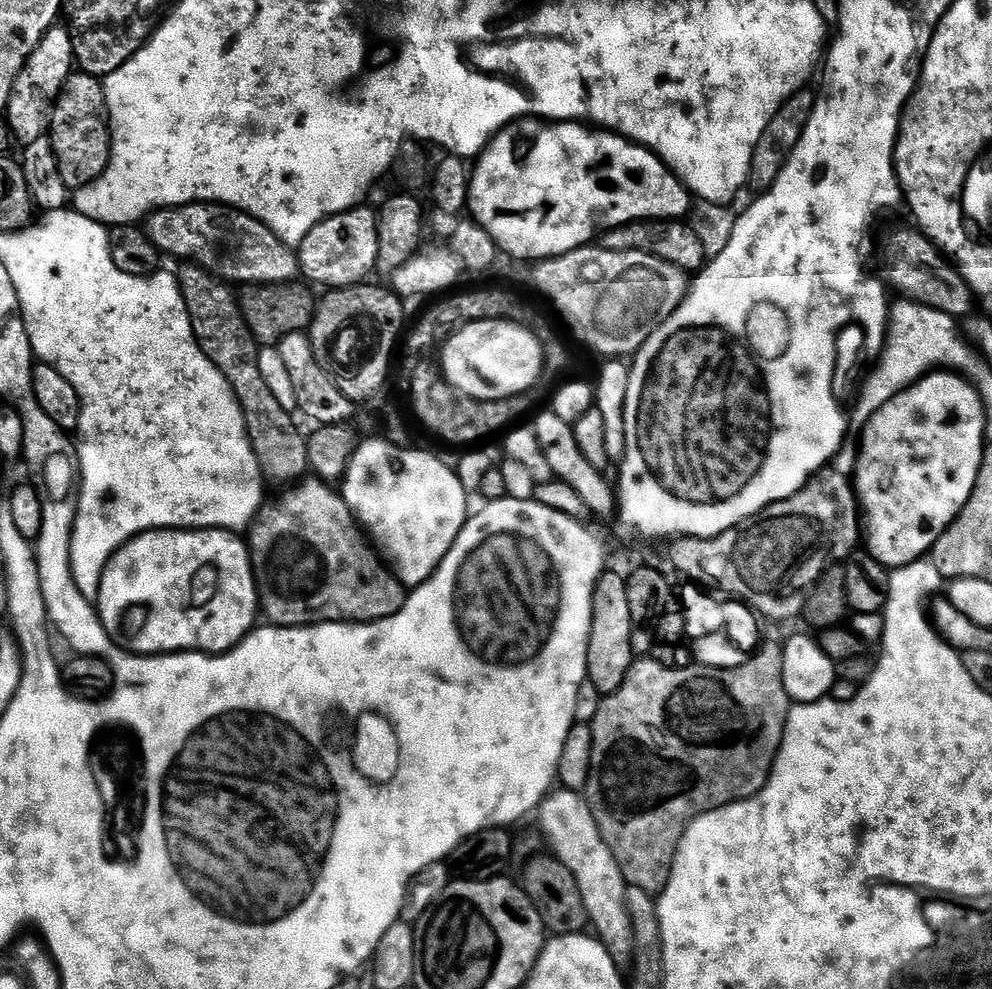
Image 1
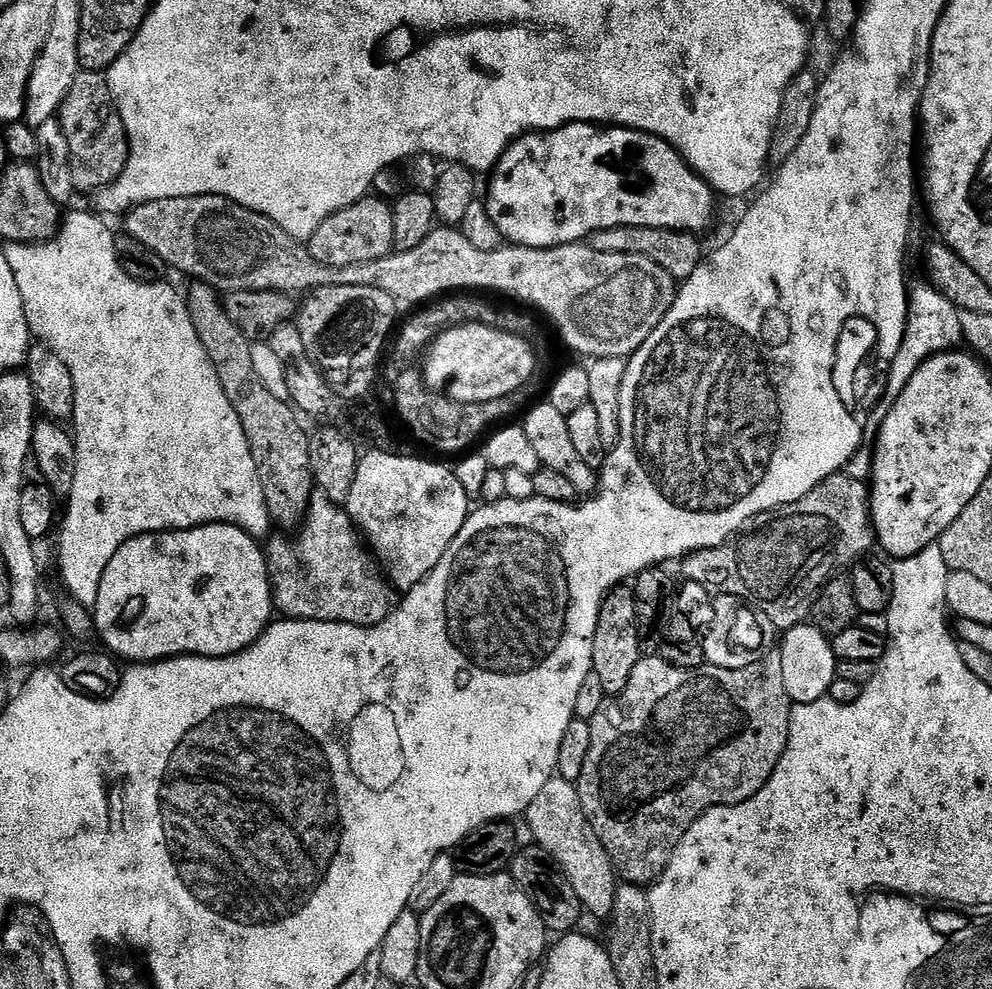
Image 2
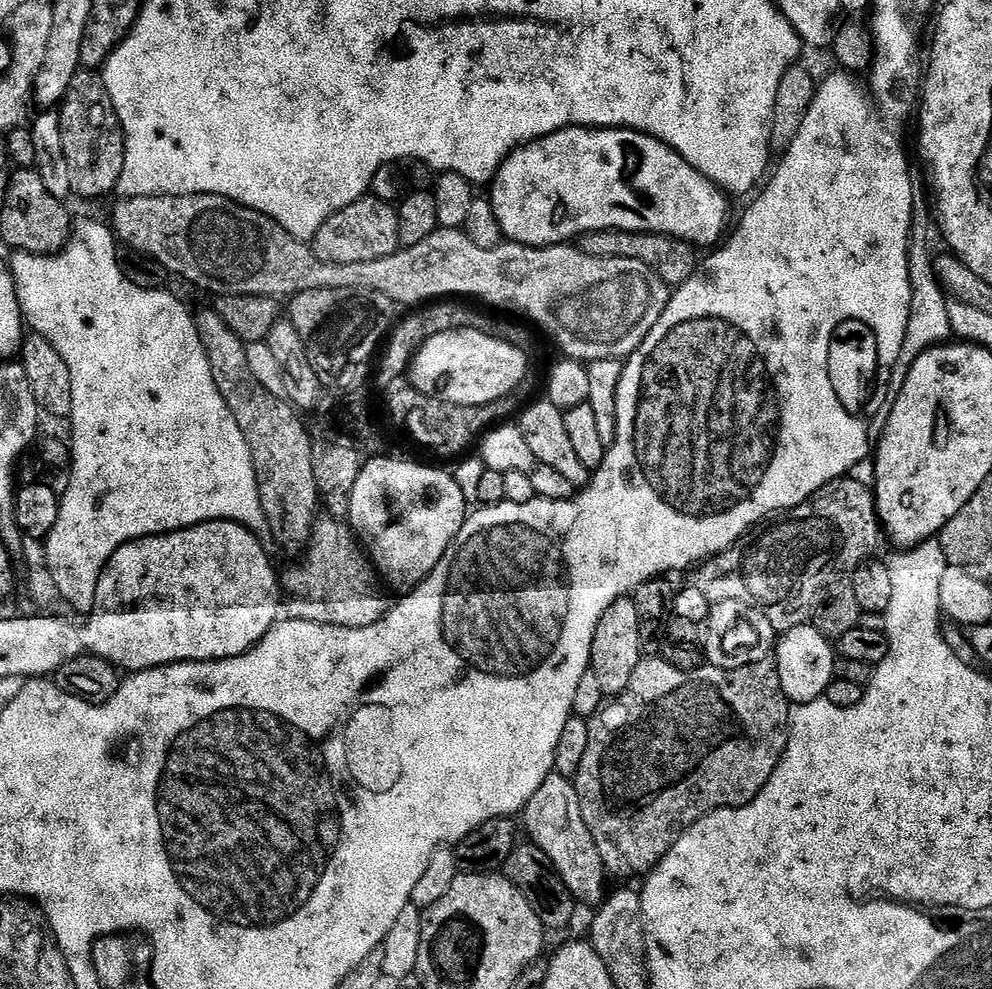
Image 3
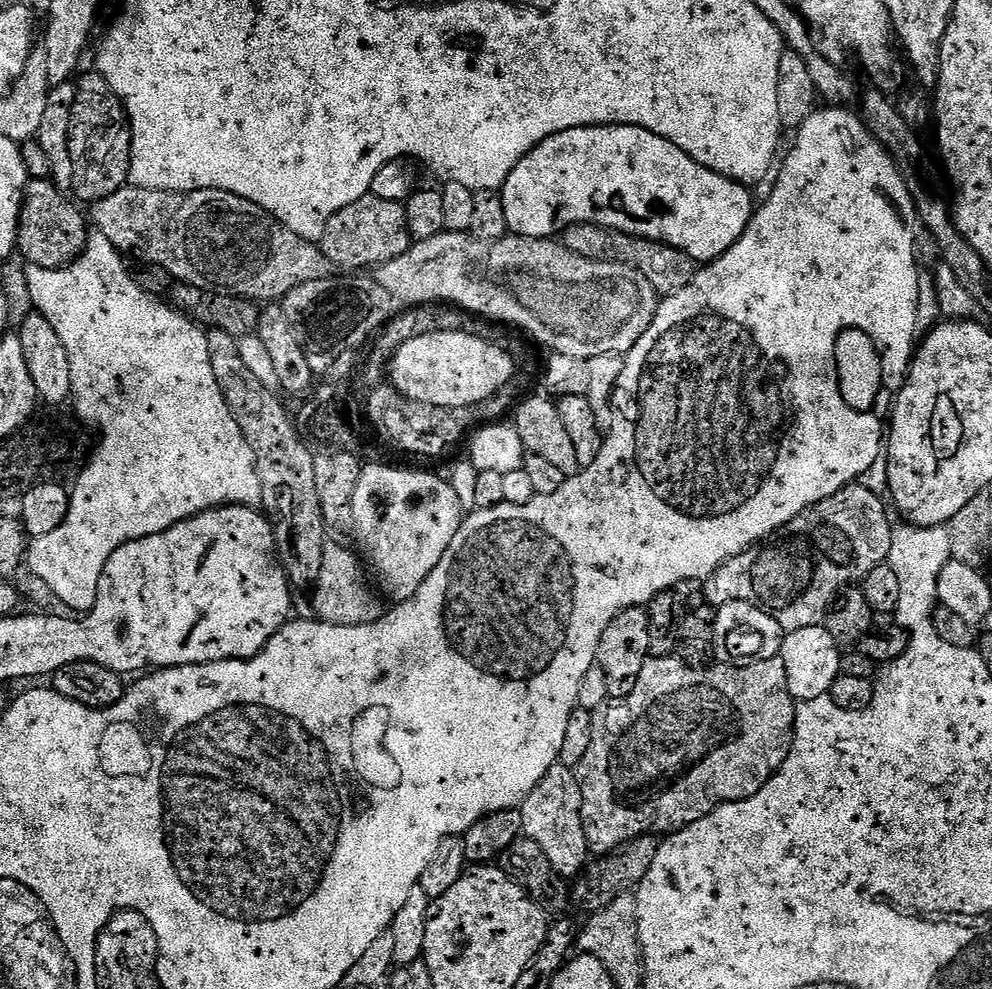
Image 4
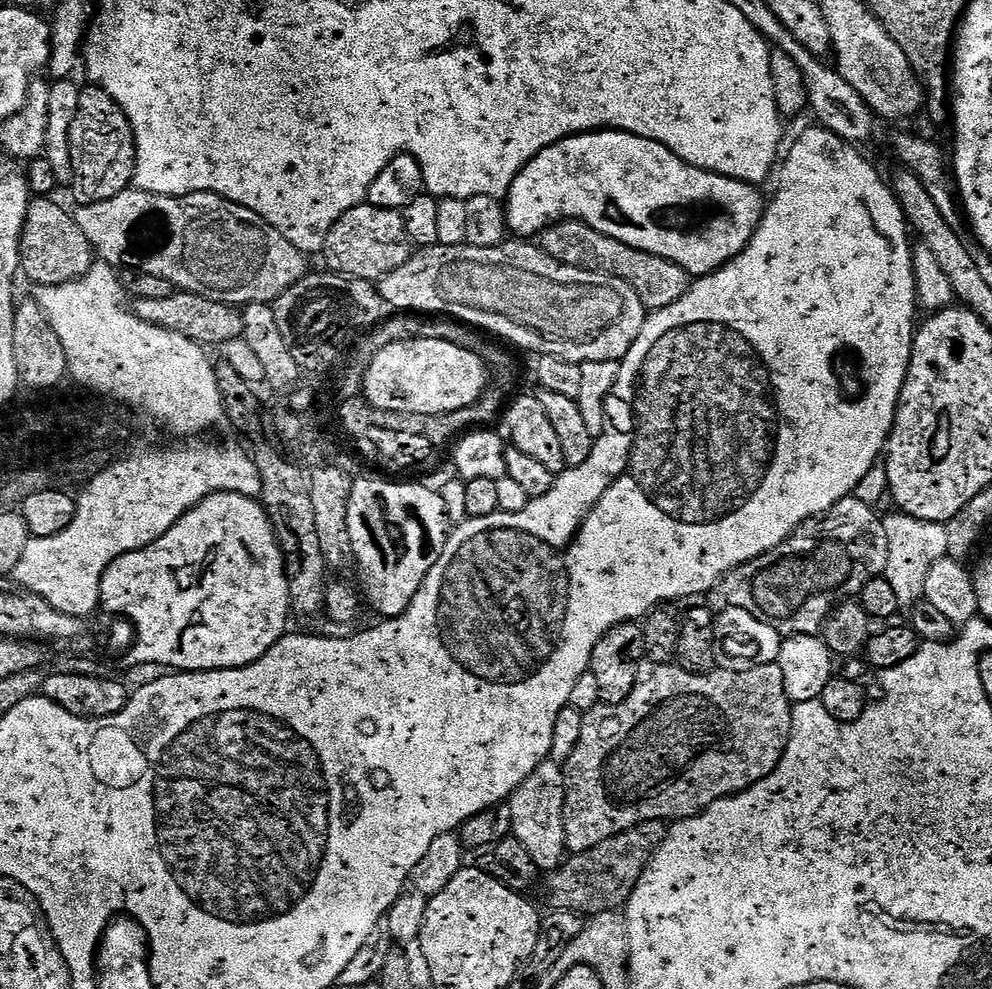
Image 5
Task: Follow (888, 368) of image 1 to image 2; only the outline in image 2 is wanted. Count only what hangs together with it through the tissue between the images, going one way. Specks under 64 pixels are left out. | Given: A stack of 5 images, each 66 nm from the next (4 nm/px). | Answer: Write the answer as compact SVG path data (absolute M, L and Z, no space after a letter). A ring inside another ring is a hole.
M929 290L920 292L911 297L908 305L908 315L904 326L902 346L898 346L895 365L888 369L888 390L886 393L889 401L894 401L902 394L902 390L910 382L910 378L918 370L923 360L930 359L938 352L946 352L957 347L956 343L964 340L963 328L959 322L960 312L955 303L941 291Z

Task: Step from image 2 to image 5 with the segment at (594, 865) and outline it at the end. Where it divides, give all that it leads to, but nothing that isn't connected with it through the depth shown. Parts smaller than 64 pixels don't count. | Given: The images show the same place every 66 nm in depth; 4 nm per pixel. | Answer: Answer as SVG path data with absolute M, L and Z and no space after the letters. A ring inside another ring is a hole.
M549 758L536 767L534 774L526 778L526 782L517 792L512 793L506 804L514 818L512 835L518 842L522 842L522 846L526 846L530 858L534 858L540 870L558 868L566 859L568 838L564 829L565 784L564 768Z

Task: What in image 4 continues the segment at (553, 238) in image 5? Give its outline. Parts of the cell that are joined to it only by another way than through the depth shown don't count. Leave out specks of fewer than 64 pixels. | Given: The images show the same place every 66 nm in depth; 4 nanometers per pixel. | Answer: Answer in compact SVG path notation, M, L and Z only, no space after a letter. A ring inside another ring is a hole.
M575 224L573 228L567 228L562 234L562 243L566 250L570 250L570 254L578 254L578 258L625 264L638 270L661 297L673 296L678 294L678 290L690 286L698 271L697 261L691 260L686 253L679 252L668 244L659 244L656 240L639 240L624 232L600 228L597 224Z

